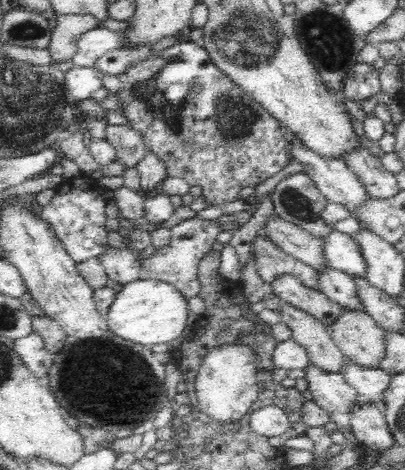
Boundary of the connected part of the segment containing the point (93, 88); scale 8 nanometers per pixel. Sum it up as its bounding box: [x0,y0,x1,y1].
[64,65,104,100]

